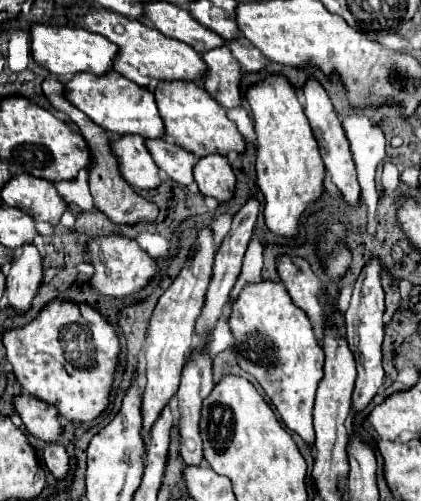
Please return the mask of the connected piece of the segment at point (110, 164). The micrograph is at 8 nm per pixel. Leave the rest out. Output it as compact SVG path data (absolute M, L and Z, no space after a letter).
M46 76L42 82L42 90L46 94L46 98L50 100L50 104L56 110L62 110L70 116L70 120L80 128L80 134L84 136L84 140L88 142L90 150L92 150L92 170L90 170L90 192L94 196L96 208L100 212L104 212L112 222L116 224L138 224L138 222L156 222L158 218L158 206L154 202L148 202L146 198L142 198L128 182L124 182L124 178L120 178L120 166L116 162L116 156L112 154L110 148L110 136L108 132L100 130L100 126L96 126L88 116L80 114L80 110L76 110L76 106L72 106L66 98L64 98L64 84L56 78L56 76Z

